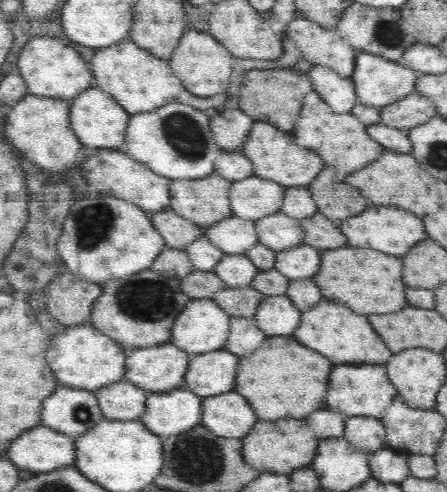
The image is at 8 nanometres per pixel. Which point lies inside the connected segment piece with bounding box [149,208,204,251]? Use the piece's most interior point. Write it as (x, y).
(178, 232)

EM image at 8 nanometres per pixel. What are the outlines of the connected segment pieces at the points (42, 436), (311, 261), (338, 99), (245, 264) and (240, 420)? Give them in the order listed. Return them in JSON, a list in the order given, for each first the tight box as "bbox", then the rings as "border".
[{"bbox":[8,426,76,472],"border":[[[36,426],[16,438],[8,448],[8,460],[20,470],[50,472],[71,467],[76,458],[74,437],[46,426]]]},{"bbox":[273,244,320,280],"border":[[[302,244],[277,251],[273,268],[291,280],[314,276],[320,268],[320,250]]]},{"bbox":[309,65,358,113],"border":[[[313,65],[309,70],[313,90],[336,113],[350,113],[358,104],[356,89],[353,80],[342,77],[331,68],[322,65]]]},{"bbox":[212,254,260,288],"border":[[[245,254],[224,255],[212,271],[232,288],[250,285],[260,272]]]},{"bbox":[201,390,258,438],"border":[[[236,390],[205,397],[201,405],[202,426],[223,438],[242,438],[258,422],[246,398]]]}]

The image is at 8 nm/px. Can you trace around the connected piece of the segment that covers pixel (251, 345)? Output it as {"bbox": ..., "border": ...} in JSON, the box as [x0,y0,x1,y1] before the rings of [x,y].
{"bbox":[223,316,266,358],"border":[[[234,316],[230,319],[228,340],[223,348],[242,358],[254,353],[266,337],[254,316]]]}

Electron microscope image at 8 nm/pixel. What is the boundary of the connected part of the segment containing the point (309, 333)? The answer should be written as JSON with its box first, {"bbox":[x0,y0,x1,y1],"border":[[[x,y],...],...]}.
{"bbox":[292,300,393,364],"border":[[[322,300],[314,308],[303,311],[299,327],[292,335],[300,344],[328,356],[336,364],[342,364],[342,362],[378,364],[378,362],[386,362],[393,355],[393,352],[384,344],[384,340],[372,330],[366,316],[358,316],[348,306],[332,304],[326,300]]]}

